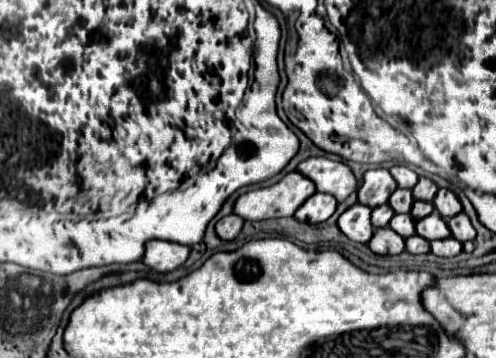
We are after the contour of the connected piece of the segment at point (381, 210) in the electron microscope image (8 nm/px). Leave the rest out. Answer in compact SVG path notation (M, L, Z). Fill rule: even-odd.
M389 204L377 206L377 208L373 208L371 224L373 224L375 228L383 228L383 226L387 226L387 224L389 224L389 220L391 220L393 216L395 216L395 212L393 212L393 208L391 208Z

